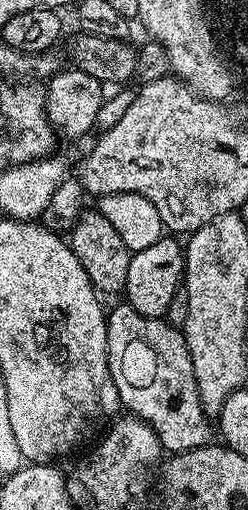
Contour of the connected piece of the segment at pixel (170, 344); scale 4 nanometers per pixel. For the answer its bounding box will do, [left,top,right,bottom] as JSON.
[107,302,210,454]

